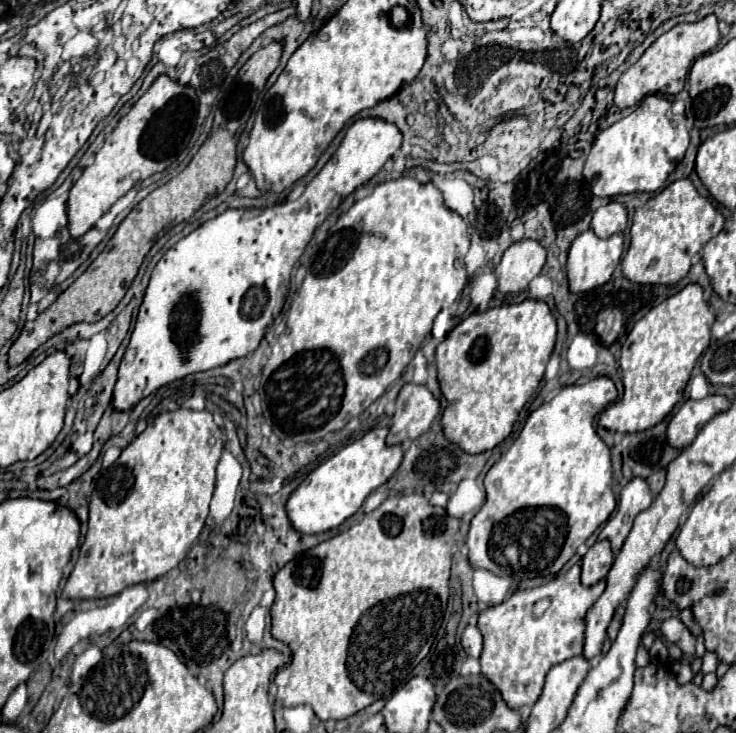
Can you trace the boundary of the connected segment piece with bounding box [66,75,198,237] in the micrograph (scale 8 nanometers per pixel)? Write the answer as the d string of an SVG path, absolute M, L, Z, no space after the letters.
M160 75L152 87L132 105L116 129L106 137L104 147L96 153L94 163L84 169L82 177L72 185L66 203L68 229L72 237L84 235L94 223L136 183L164 171L176 155L188 145L198 113L198 97L190 85L180 85L166 75Z

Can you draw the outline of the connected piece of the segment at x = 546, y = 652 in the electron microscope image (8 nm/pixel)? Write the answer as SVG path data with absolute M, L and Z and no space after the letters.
M574 565L548 582L552 583L550 589L548 585L542 585L550 605L540 617L532 615L532 605L538 601L538 597L534 597L530 591L516 591L510 599L480 613L478 629L484 635L484 651L480 657L482 673L500 689L502 699L510 709L532 707L542 693L544 677L550 667L582 653L584 617L602 595L606 583L600 581L592 587L584 587L580 576L581 566Z

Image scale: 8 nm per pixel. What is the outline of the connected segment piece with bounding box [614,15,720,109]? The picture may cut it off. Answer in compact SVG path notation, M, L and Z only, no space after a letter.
M706 15L694 23L678 23L668 33L658 37L646 49L646 53L624 71L614 91L614 103L620 109L624 109L624 107L638 105L648 93L664 93L664 95L680 93L686 85L686 75L692 63L704 53L712 51L718 45L718 39L720 39L720 31L718 31L716 15Z

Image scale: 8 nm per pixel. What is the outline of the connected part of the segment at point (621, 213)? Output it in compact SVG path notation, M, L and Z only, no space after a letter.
M610 201L608 205L600 207L592 217L592 229L598 237L610 237L614 233L622 233L628 225L626 207L618 201Z

